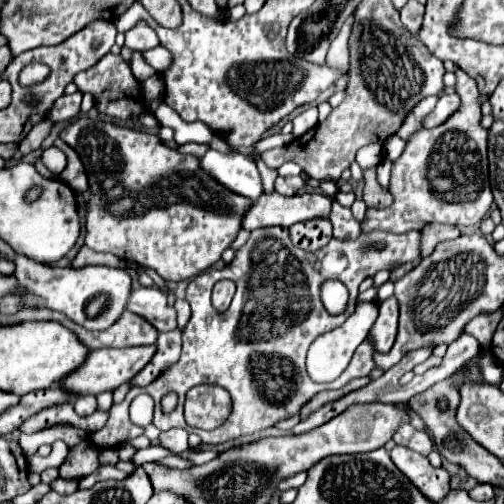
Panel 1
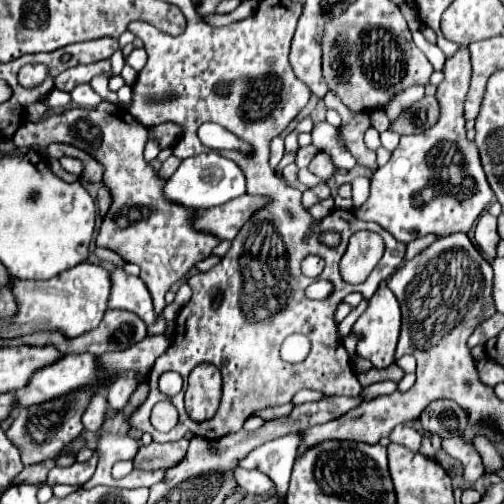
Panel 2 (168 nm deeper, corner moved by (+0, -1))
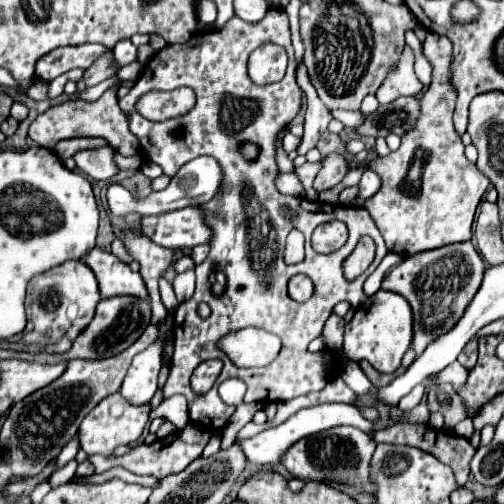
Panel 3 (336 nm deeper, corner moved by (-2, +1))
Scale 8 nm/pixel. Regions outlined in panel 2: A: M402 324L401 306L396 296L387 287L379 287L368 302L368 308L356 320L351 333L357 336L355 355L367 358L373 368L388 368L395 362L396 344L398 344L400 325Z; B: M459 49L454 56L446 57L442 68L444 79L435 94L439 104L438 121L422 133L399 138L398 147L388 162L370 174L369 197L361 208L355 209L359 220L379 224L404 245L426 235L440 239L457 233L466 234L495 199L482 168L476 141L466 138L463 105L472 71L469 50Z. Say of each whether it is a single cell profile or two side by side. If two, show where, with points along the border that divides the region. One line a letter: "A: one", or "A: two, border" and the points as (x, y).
A: one
B: one

